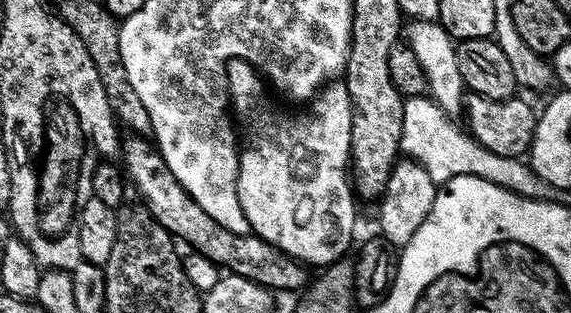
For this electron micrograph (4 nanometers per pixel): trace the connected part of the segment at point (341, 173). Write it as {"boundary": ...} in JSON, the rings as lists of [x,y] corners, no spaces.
{"boundary":[[[236,57],[234,60],[228,62],[228,91],[230,94],[230,105],[234,110],[235,116],[238,118],[240,116],[240,121],[244,124],[244,133],[242,129],[242,148],[240,149],[240,166],[238,167],[238,179],[236,182],[238,183],[238,203],[242,203],[242,211],[246,215],[246,219],[250,223],[250,227],[252,228],[252,232],[256,234],[256,236],[261,237],[262,239],[266,239],[266,243],[270,243],[274,247],[278,247],[282,251],[286,251],[290,256],[296,258],[298,261],[303,261],[305,266],[313,267],[312,265],[316,265],[315,267],[323,267],[326,265],[331,265],[333,261],[341,260],[345,256],[344,253],[348,249],[348,244],[352,241],[352,232],[356,229],[356,201],[357,198],[354,196],[353,186],[350,184],[350,154],[352,151],[352,104],[350,103],[350,95],[348,94],[348,89],[344,86],[343,80],[333,79],[328,82],[327,85],[324,86],[323,89],[320,90],[319,93],[316,94],[315,97],[312,98],[311,101],[307,102],[303,107],[297,108],[300,109],[297,113],[287,113],[284,109],[275,109],[274,106],[268,102],[268,97],[264,94],[264,89],[266,90],[265,82],[262,80],[261,74],[257,73],[256,68],[252,66],[251,61],[246,61],[242,57]]]}

